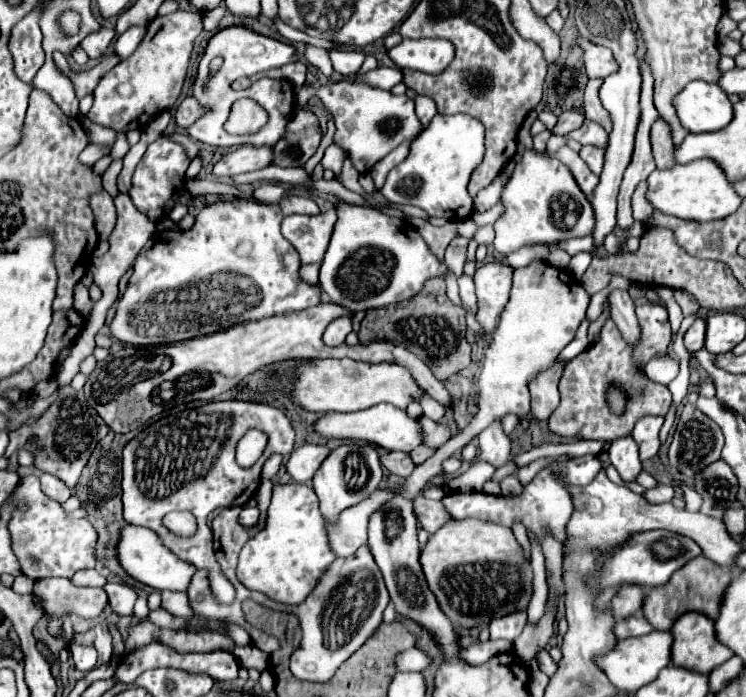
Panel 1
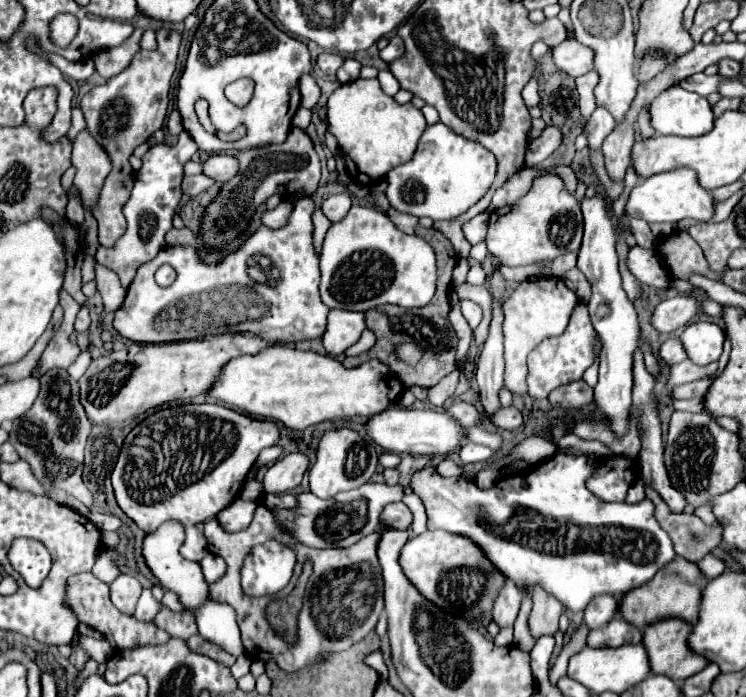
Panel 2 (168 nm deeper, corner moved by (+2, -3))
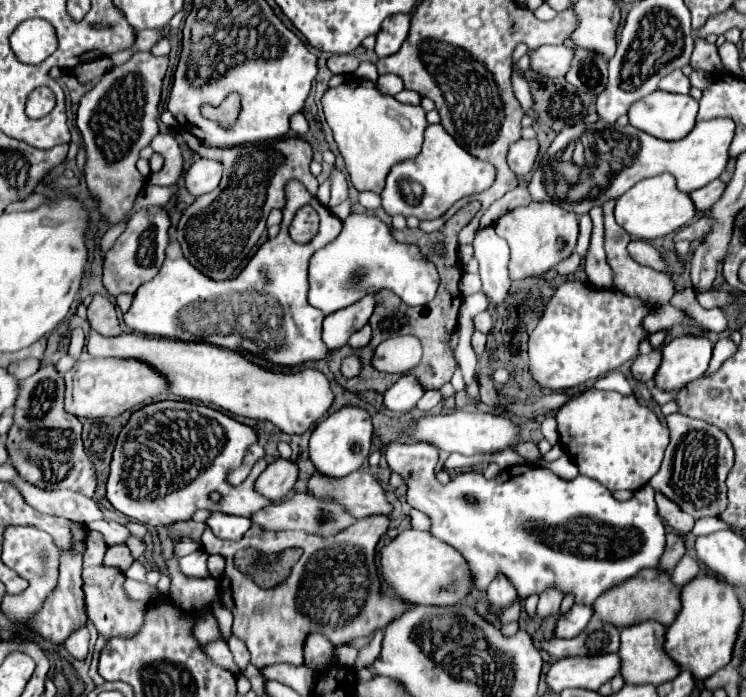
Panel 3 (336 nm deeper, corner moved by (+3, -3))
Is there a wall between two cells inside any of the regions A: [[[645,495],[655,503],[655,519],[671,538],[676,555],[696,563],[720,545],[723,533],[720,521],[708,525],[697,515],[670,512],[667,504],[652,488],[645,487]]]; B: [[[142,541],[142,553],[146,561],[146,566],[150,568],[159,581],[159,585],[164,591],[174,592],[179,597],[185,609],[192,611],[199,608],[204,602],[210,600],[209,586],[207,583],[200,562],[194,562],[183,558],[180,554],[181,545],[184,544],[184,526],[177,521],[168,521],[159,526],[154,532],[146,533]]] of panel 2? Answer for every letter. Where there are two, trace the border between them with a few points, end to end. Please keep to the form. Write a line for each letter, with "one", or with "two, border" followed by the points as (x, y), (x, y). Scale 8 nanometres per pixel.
A: one
B: one

